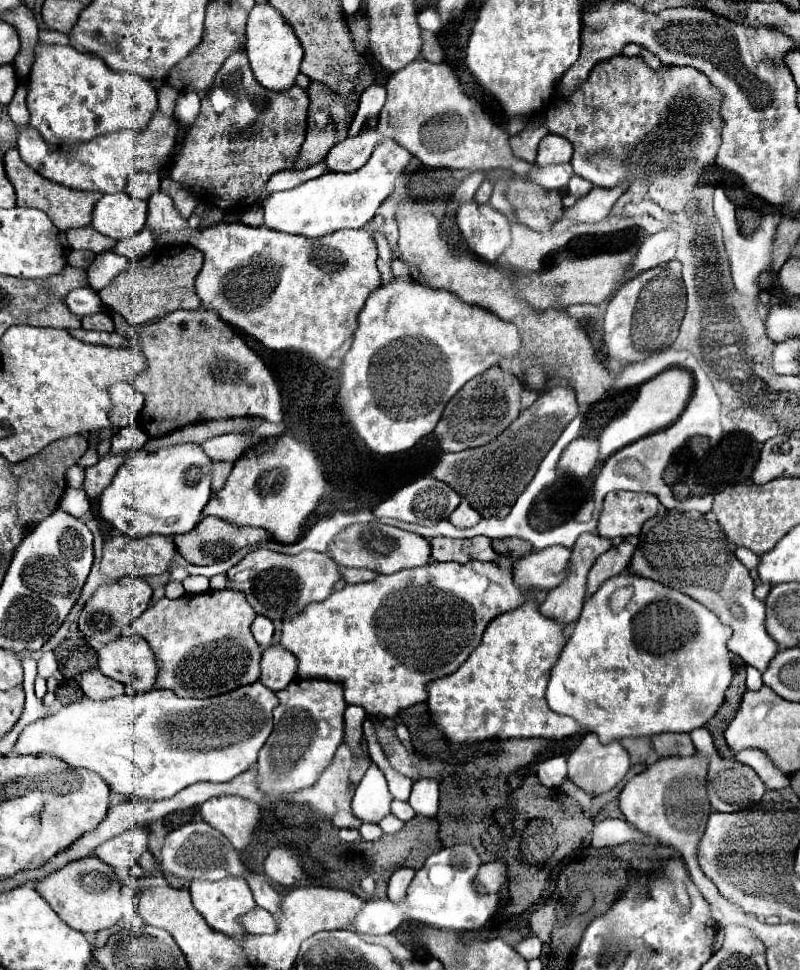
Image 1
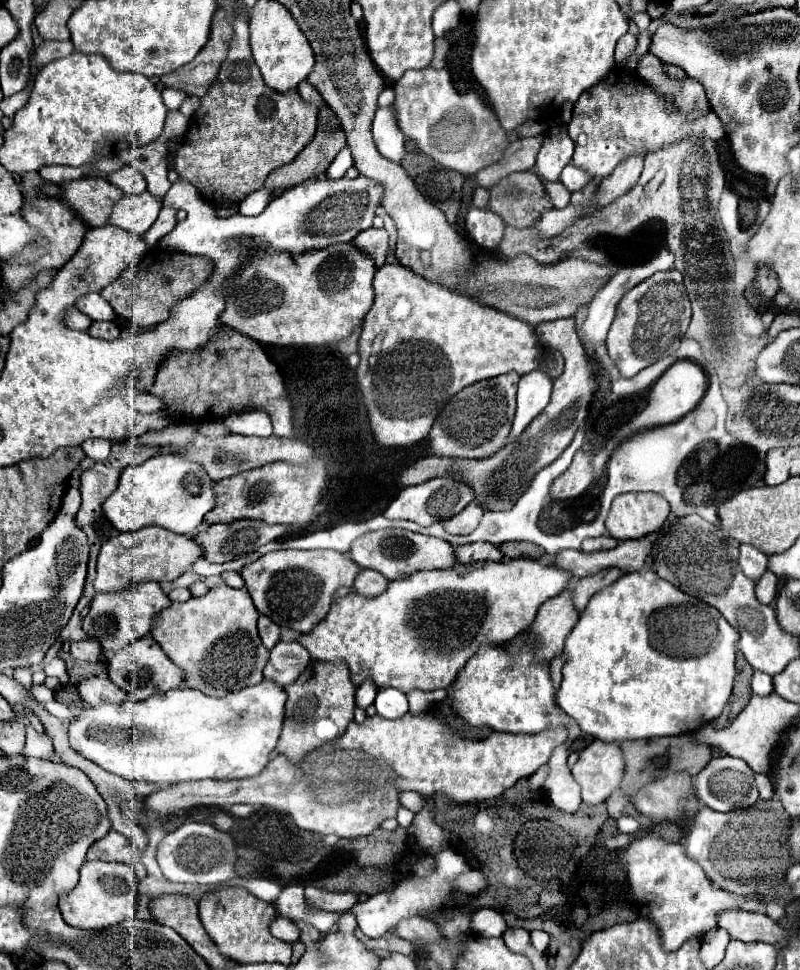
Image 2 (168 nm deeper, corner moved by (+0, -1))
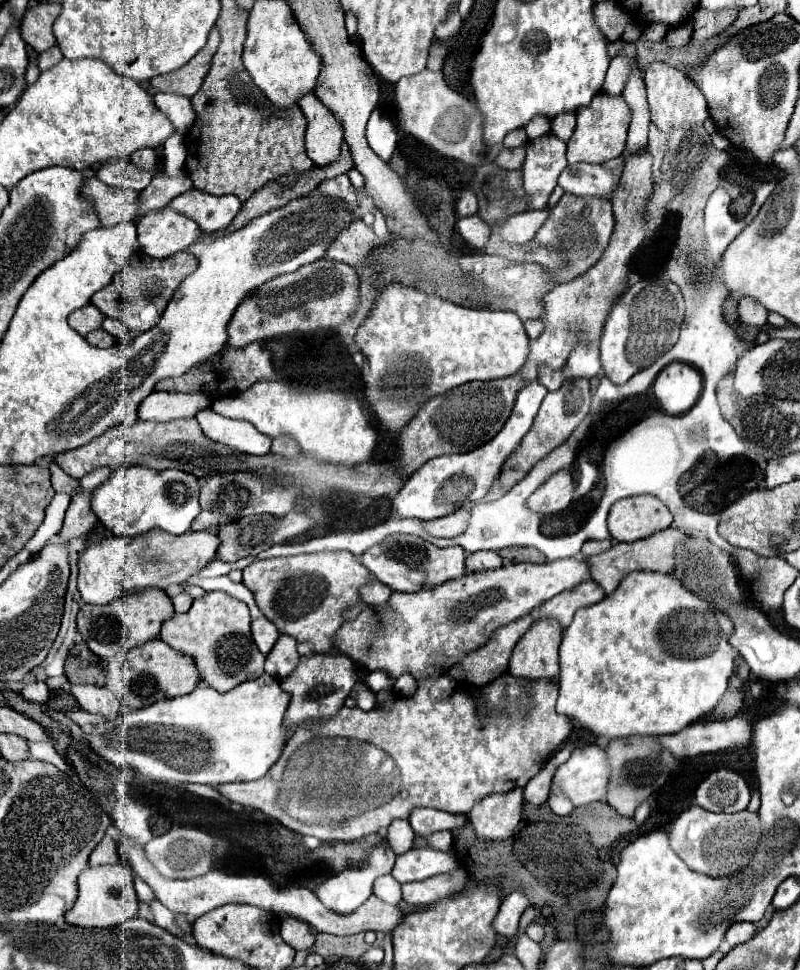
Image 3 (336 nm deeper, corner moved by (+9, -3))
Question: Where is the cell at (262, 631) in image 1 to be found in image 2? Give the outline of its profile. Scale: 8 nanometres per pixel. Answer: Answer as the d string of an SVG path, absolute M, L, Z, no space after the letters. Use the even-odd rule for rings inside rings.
M268 616L258 618L258 632L268 650L272 650L276 646L276 642L280 640L280 626L276 626Z

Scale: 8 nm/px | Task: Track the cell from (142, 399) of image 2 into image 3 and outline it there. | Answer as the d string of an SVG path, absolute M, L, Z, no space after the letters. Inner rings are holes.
M151 392L137 408L139 420L169 422L177 418L195 416L199 410L209 408L211 398L205 394L173 394L173 392Z

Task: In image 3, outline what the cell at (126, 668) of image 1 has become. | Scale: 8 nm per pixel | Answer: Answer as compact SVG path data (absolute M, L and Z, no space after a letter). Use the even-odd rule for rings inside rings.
M159 638L145 642L145 646L135 646L127 652L125 660L119 662L115 658L107 660L107 682L105 686L119 698L125 700L129 694L137 696L137 700L131 702L121 702L127 708L143 708L149 706L161 698L173 698L181 694L189 694L195 690L199 684L199 674L193 666L193 660L189 656L183 656L169 648L165 642Z

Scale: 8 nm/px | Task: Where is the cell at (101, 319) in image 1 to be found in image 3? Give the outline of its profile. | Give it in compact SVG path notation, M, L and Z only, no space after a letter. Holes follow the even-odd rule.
M97 328L97 330L89 332L85 338L87 338L93 346L97 346L97 348L109 348L109 346L113 346L113 342L115 342L115 338L113 338L109 332L105 332L103 328Z

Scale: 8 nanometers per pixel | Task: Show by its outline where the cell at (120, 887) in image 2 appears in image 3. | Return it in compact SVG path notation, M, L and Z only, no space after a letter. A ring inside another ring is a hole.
M125 862L111 866L91 866L77 878L77 900L65 914L67 924L81 928L111 928L127 922L137 914L137 896L133 888L133 874Z

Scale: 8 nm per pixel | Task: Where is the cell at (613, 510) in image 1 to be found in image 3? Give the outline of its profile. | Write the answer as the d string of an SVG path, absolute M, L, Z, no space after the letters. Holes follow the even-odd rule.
M631 496L617 500L607 518L607 528L617 542L635 542L653 532L669 528L673 522L667 506L655 496Z

